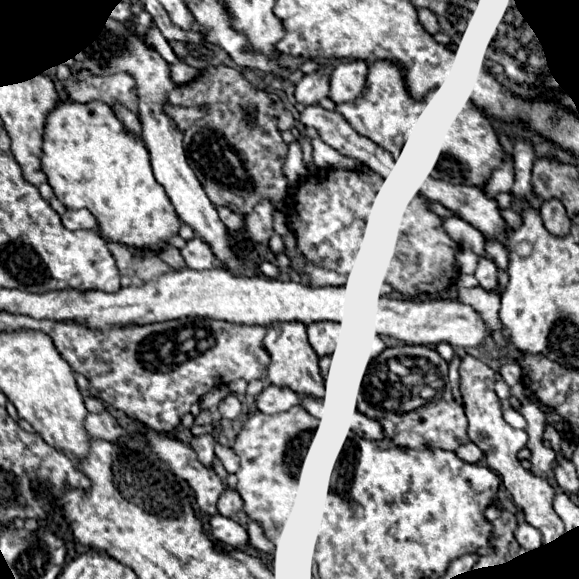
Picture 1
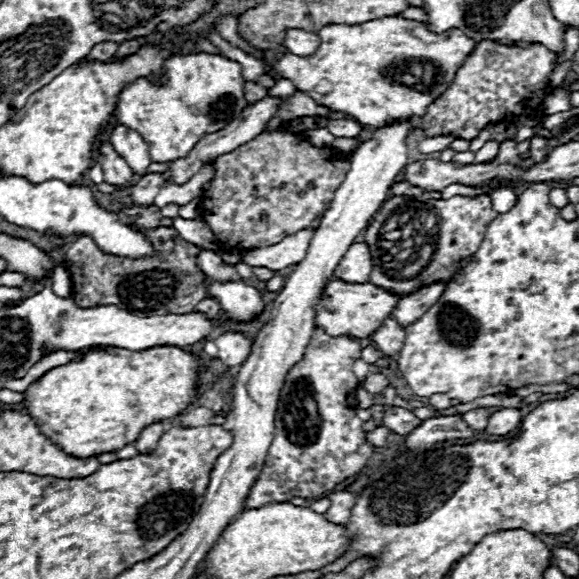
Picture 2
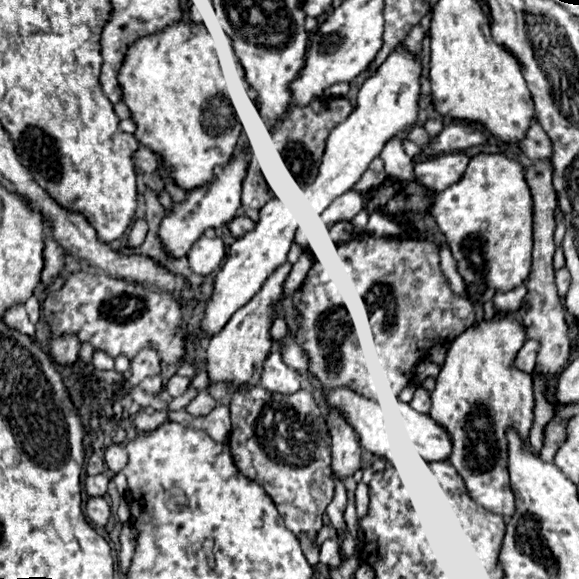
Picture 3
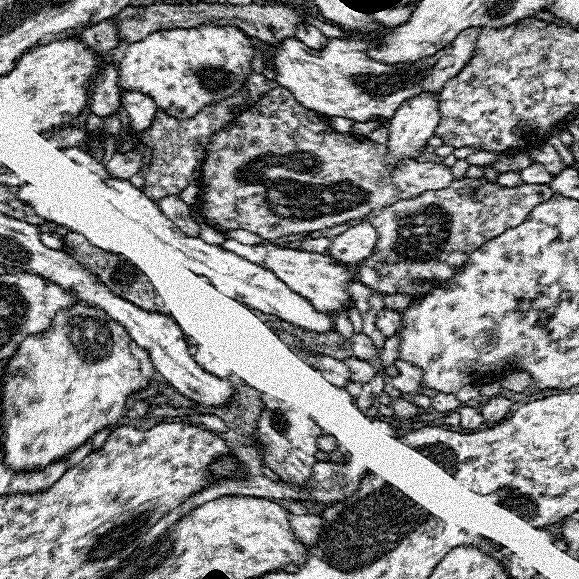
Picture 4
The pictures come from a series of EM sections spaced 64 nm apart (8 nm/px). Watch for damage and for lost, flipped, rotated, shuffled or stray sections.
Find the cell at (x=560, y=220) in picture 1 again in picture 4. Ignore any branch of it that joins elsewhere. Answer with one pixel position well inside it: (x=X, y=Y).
(x=311, y=36)

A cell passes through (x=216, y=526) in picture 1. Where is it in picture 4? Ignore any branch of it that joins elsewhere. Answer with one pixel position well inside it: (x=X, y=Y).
(x=498, y=408)

